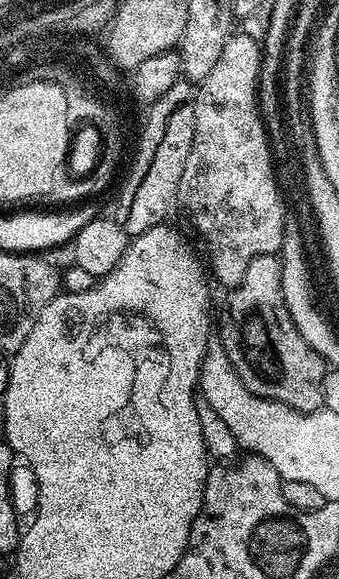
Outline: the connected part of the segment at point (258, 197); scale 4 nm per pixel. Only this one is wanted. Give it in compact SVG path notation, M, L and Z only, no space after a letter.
M231 33L230 39L224 44L224 52L220 52L220 60L216 60L212 72L208 72L208 76L204 76L202 82L197 83L196 93L194 95L194 111L196 112L196 136L192 136L192 152L188 152L188 160L184 164L184 173L180 175L180 188L178 189L177 205L182 206L184 213L190 217L190 222L194 225L196 233L202 237L202 242L206 245L205 257L208 259L208 270L220 285L225 288L233 288L240 284L240 280L244 280L244 272L248 272L248 264L252 264L252 260L256 260L265 254L277 255L282 249L282 238L285 236L285 222L288 217L288 211L285 210L284 199L279 187L279 179L274 172L275 159L270 159L271 139L266 133L266 124L262 121L260 107L258 105L258 73L262 67L262 47L259 39L254 39L250 34Z

